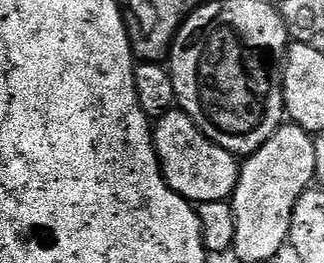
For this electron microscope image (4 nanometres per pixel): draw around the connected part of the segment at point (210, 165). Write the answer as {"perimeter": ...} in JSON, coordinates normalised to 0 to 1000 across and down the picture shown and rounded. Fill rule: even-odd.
{"perimeter":[[[531,414],[475,456],[478,578],[503,646],[503,684],[559,749],[611,779],[633,768],[710,760],[738,684],[741,608],[710,589],[682,551],[645,536],[574,430]]]}

